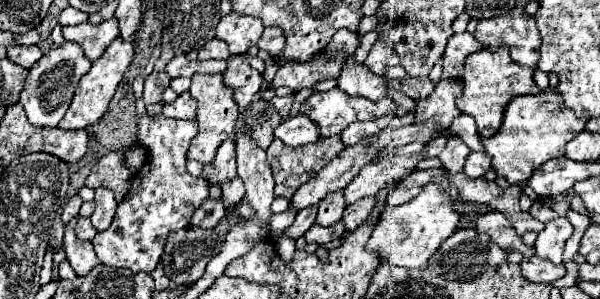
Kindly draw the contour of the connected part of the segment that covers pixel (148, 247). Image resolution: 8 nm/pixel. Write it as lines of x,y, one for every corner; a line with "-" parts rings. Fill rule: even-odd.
145,115
141,119
137,139
143,139
141,143
149,149
147,163
133,177
127,197
117,205
111,227
93,237
93,247
101,263
111,267
127,267
133,273
151,273
159,263
167,235
187,227
193,211
207,201
209,183
201,177
189,175
185,169
187,149
195,135
195,121
171,121
163,115
157,119

